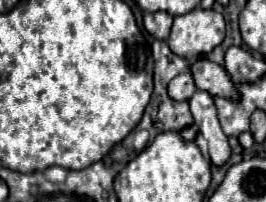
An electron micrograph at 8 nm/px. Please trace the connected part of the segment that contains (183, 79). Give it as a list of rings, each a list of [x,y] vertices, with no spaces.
[[[185,72],[185,74],[181,74],[181,76],[175,76],[175,78],[169,82],[169,88],[167,88],[169,98],[173,98],[173,100],[177,100],[177,102],[189,100],[195,90],[197,90],[197,88],[195,88],[193,78],[191,78],[189,72]]]

